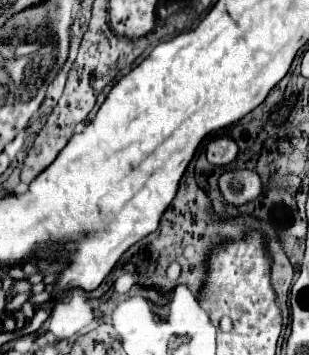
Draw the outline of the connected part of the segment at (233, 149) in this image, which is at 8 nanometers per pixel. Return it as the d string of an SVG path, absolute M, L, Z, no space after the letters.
M218 137L210 141L206 149L206 157L212 165L228 165L236 159L238 155L238 145L232 137Z

